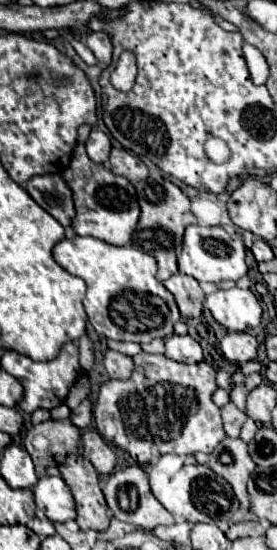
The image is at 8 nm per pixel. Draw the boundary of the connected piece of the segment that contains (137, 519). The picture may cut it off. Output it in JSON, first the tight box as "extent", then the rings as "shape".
{"extent":[103,465,175,531],"shape":[[[131,465],[127,469],[121,469],[121,471],[113,473],[103,487],[103,495],[107,499],[107,505],[109,505],[111,513],[117,519],[121,519],[125,523],[131,523],[135,527],[141,527],[145,531],[153,531],[157,525],[173,525],[175,523],[173,515],[153,497],[151,489],[149,489],[147,473],[139,465]]]}

